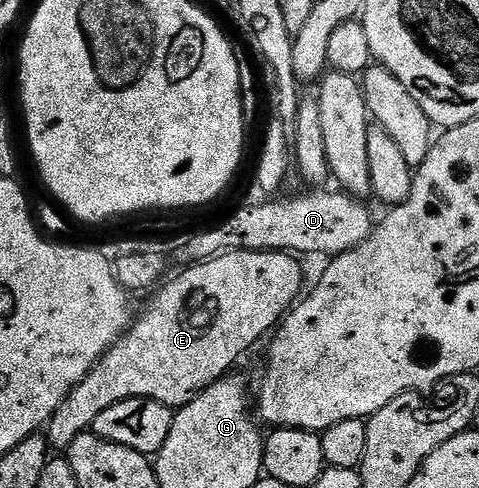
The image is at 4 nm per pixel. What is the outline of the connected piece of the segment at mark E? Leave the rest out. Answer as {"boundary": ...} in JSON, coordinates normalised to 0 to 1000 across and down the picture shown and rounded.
{"boundary":[[[472,514],[451,523],[445,531],[432,531],[426,539],[405,539],[386,545],[382,549],[384,557],[380,557],[370,572],[353,570],[349,578],[315,607],[319,613],[311,617],[309,631],[305,631],[294,645],[290,639],[288,652],[269,668],[267,676],[251,689],[248,699],[203,740],[196,748],[196,756],[188,756],[188,764],[152,797],[152,801],[148,801],[148,805],[144,805],[138,814],[138,822],[129,822],[129,830],[117,840],[113,855],[96,869],[96,898],[102,918],[117,922],[119,916],[119,920],[125,922],[119,926],[140,926],[142,916],[154,912],[154,895],[177,889],[177,885],[190,877],[192,865],[205,855],[205,846],[221,846],[221,838],[230,838],[230,830],[253,826],[265,818],[319,818],[332,826],[344,826],[349,834],[374,838],[386,834],[409,809],[422,807],[438,787],[453,785],[459,777],[468,775],[470,768],[478,766],[478,762],[491,754],[484,750],[489,750],[551,684],[557,689],[562,680],[591,656],[593,648],[610,635],[620,615],[628,611],[637,588],[635,555],[626,549],[624,537],[628,539],[628,533],[620,529],[616,520],[589,514]]]}

